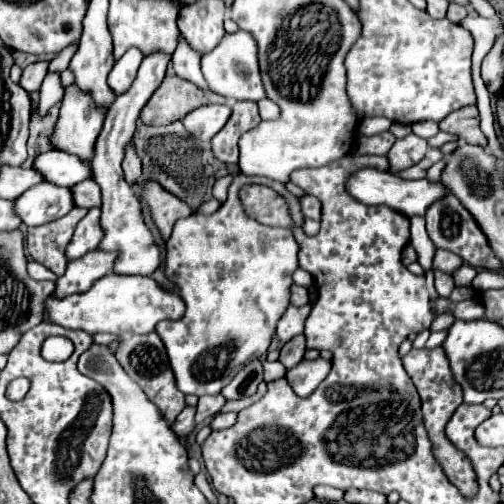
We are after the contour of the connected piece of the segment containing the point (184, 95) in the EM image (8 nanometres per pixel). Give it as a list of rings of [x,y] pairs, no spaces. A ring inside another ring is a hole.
[[[178,75],[166,77],[158,91],[150,97],[146,107],[140,113],[140,119],[146,125],[168,125],[172,119],[180,121],[194,109],[212,103],[228,103],[226,97],[212,93],[210,89],[200,89],[194,83],[180,79]]]

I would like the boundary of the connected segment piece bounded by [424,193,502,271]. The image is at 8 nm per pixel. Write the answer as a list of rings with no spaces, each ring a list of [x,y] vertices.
[[[444,195],[442,199],[438,199],[436,203],[432,203],[426,211],[426,229],[430,239],[434,241],[434,245],[438,249],[446,249],[452,251],[456,255],[460,255],[464,259],[464,263],[478,267],[478,269],[490,269],[490,271],[498,271],[500,269],[500,259],[494,255],[494,251],[488,245],[486,235],[480,231],[480,227],[476,225],[474,217],[462,207],[462,203],[452,195]]]

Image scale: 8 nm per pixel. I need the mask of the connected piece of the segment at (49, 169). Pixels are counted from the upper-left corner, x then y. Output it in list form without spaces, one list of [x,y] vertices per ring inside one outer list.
[[[48,151],[36,157],[34,169],[46,175],[46,181],[58,183],[64,187],[72,187],[92,177],[92,167],[88,161],[66,153],[66,151]]]

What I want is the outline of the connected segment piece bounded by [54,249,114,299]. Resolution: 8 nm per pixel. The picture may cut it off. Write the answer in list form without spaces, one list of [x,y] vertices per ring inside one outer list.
[[[98,249],[86,253],[82,259],[70,261],[66,273],[56,281],[54,297],[64,299],[66,295],[88,291],[96,279],[112,273],[112,267],[114,267],[114,253],[104,253]]]

